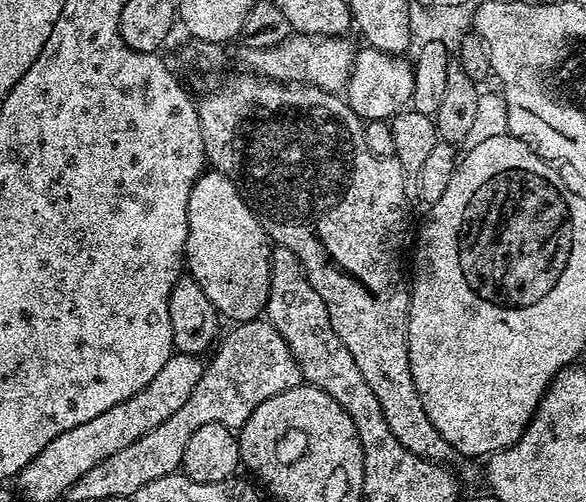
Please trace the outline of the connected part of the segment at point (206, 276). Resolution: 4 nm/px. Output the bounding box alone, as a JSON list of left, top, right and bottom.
[185,170,271,321]

